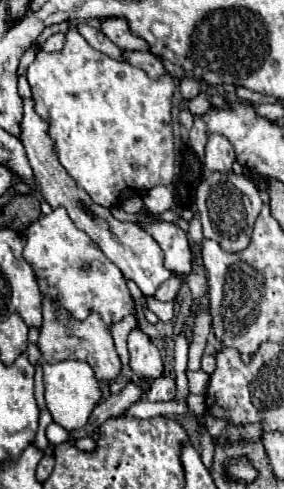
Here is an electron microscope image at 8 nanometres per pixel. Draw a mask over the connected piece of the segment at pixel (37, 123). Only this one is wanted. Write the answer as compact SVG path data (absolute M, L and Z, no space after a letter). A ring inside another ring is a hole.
M24 100L24 118L22 118L22 144L26 148L30 166L34 168L36 174L36 188L42 194L42 198L52 206L64 206L68 216L74 220L74 224L84 230L100 248L102 252L120 268L120 272L134 280L138 284L138 288L142 290L144 296L154 296L154 290L168 280L174 273L164 268L162 264L162 250L156 244L156 240L142 230L136 224L128 224L128 222L118 222L110 210L94 204L90 200L90 196L84 190L78 190L76 182L66 174L66 170L62 168L62 164L58 162L54 150L52 150L52 142L50 136L46 134L46 122L42 122L42 118L38 118L38 114L34 112L32 100Z

